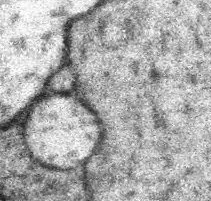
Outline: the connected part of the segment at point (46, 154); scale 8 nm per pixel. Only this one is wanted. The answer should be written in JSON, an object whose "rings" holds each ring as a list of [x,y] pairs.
{"rings":[[[48,92],[32,104],[23,125],[25,145],[31,155],[44,166],[70,170],[84,162],[98,144],[100,124],[96,116],[72,94]]]}

